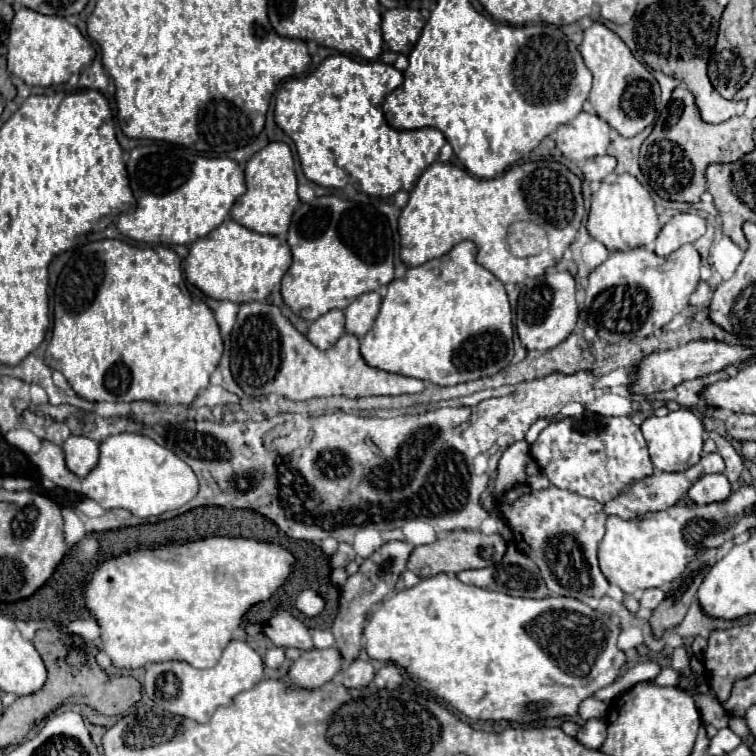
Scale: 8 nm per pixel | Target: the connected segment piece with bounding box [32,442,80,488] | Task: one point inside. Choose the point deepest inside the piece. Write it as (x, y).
(50, 461)

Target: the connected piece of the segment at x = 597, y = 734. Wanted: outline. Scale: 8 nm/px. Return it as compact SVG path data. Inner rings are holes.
M596 718L594 720L588 720L580 728L576 740L580 744L584 744L586 748L590 748L590 750L600 750L600 746L606 740L606 722L604 720L596 720Z

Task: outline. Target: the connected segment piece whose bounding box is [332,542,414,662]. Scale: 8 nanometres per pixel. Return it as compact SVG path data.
M386 542L380 550L376 550L370 558L366 558L358 572L348 576L346 584L340 590L340 608L332 624L332 634L336 638L336 648L340 650L344 662L352 662L358 658L358 652L362 648L362 634L364 634L364 622L368 612L372 610L374 604L382 602L396 586L398 578L406 570L406 562L412 554L414 546L406 542Z

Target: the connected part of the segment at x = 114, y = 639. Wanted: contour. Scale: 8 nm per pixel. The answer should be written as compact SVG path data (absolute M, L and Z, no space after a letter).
M214 536L214 538L204 538L204 540L194 540L194 542L186 542L186 544L170 544L164 548L148 548L148 550L136 550L136 552L128 552L122 554L118 558L110 558L104 564L98 566L98 570L94 572L92 582L86 588L86 606L90 612L94 612L100 628L102 628L102 646L104 652L112 658L114 666L118 668L140 668L152 662L166 662L166 660L180 660L180 662L188 662L194 668L210 668L218 662L218 658L222 656L222 650L226 648L226 644L232 640L232 632L240 626L242 616L246 614L246 610L260 602L260 598L270 598L278 586L288 578L290 570L294 564L294 556L290 552L286 552L284 548L276 546L276 544L266 544L266 542L258 542L258 540L246 540L246 538L222 538L222 536Z

